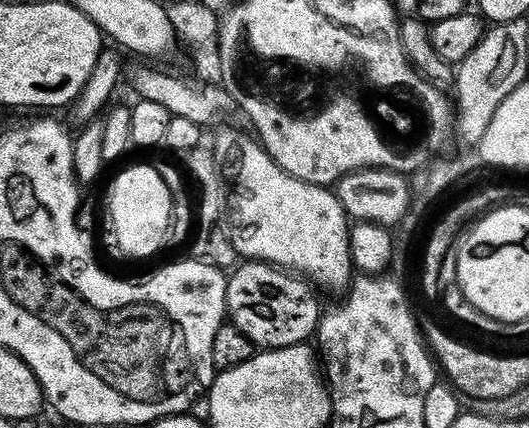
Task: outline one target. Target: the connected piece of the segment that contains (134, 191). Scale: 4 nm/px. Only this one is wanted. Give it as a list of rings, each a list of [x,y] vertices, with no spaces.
[[[154,165],[127,166],[112,180],[107,190],[107,214],[111,217],[111,230],[121,253],[131,258],[147,258],[165,246],[167,229],[171,226],[171,197],[169,188],[165,188],[165,180],[161,180]]]

